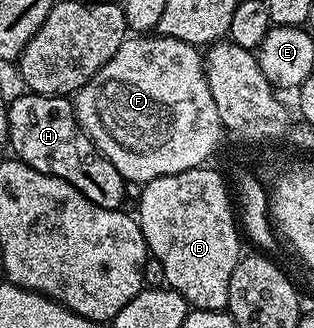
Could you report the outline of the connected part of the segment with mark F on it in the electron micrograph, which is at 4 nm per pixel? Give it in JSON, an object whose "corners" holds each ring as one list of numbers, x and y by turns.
{"corners":[[129,36,125,38,124,43,118,48,118,52,114,52,114,56,110,56,110,60,106,60,106,64,102,64,100,71,81,90,76,91,74,113,81,130,90,136,90,140,104,153,106,160,110,160,110,164,114,164,114,168,118,168,118,172,128,184,132,184,132,182,143,184,162,176,203,167,207,163,204,161,215,152,216,145,220,142,220,134,222,135,218,108,214,104,214,96,210,96,210,84,204,75,204,59,201,51,195,46,173,38,159,36]]}

